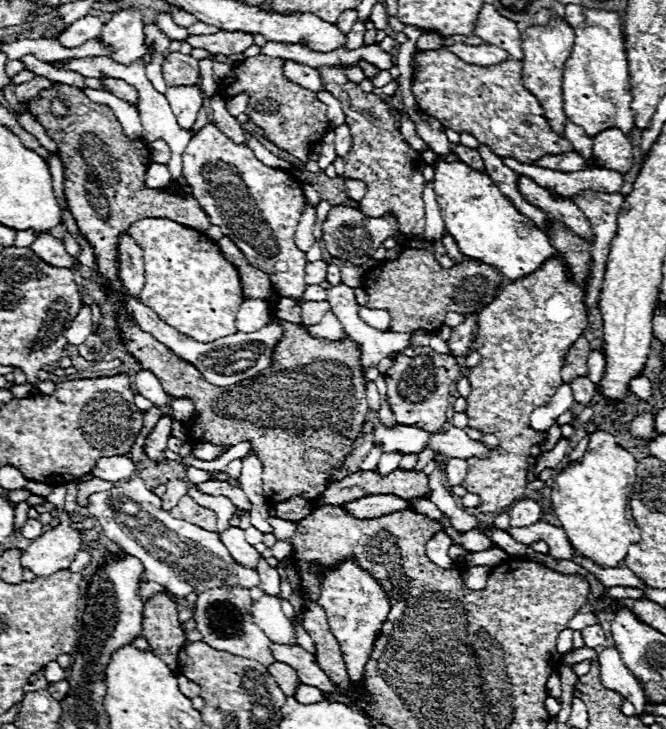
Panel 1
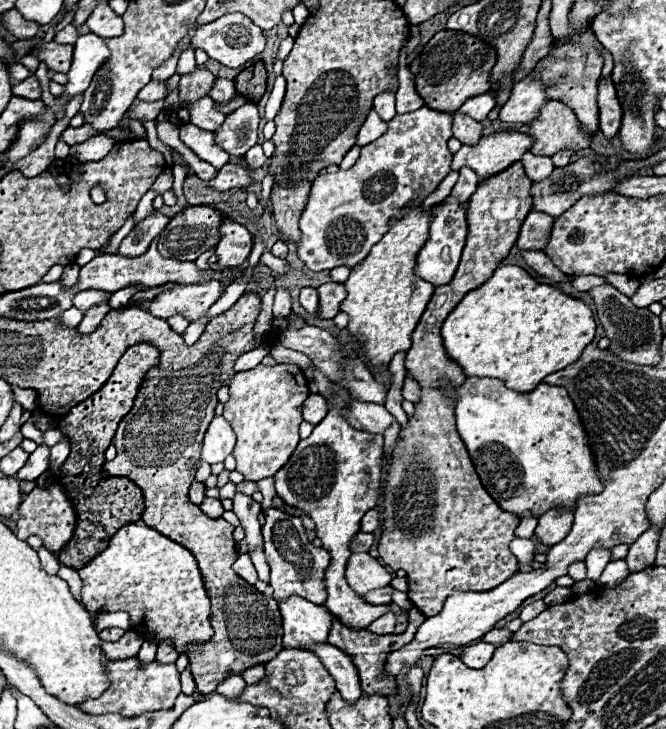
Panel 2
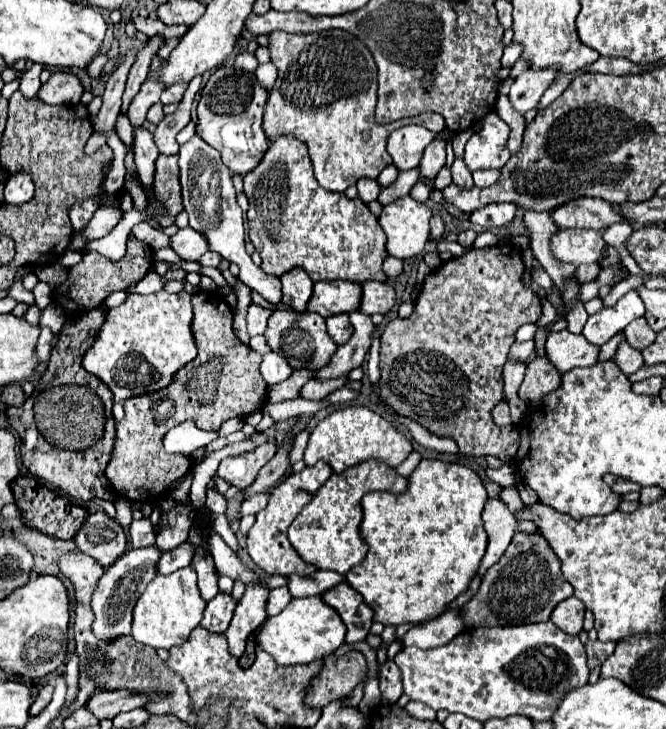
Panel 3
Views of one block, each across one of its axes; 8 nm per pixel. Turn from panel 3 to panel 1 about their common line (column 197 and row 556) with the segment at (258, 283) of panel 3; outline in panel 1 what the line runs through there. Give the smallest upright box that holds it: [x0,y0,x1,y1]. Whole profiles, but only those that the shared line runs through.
[86,474,258,598]

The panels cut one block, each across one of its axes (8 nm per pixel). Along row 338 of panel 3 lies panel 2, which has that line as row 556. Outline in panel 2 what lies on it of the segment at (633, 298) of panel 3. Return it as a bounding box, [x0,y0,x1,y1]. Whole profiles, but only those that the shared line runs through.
[586,548,610,582]

